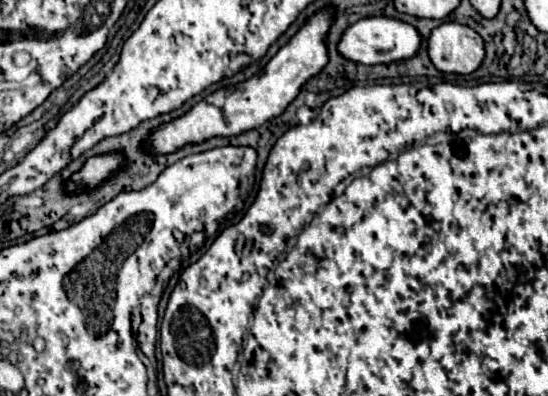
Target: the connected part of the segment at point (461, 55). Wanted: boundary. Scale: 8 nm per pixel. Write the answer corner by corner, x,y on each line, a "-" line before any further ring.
457,22
437,26
427,40
427,52
437,70
453,74
471,74
485,56
481,36

